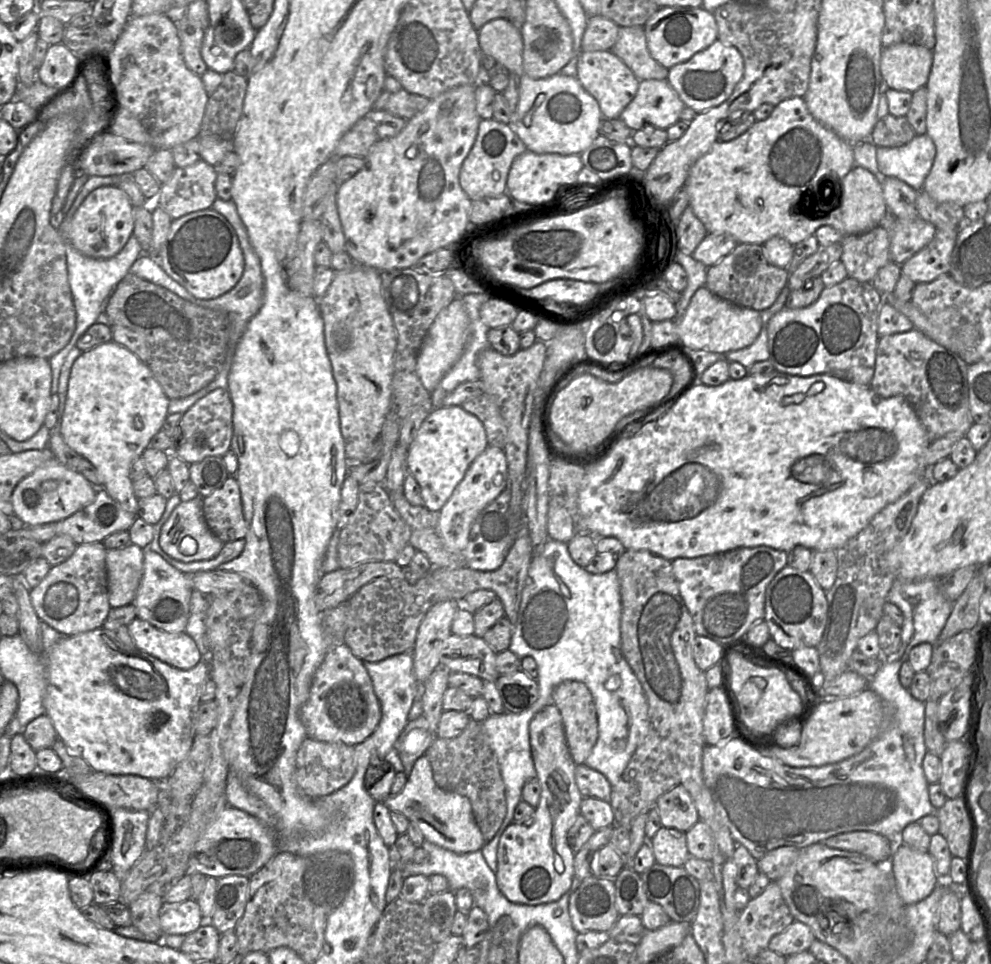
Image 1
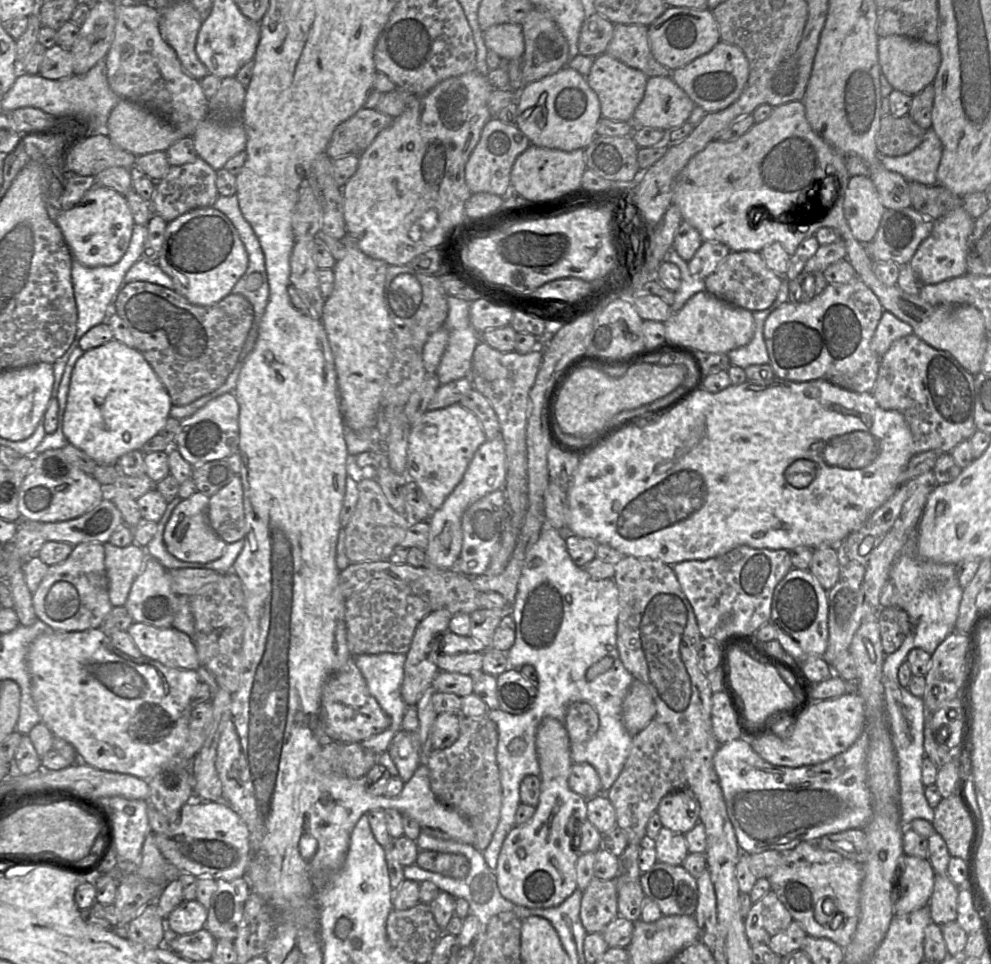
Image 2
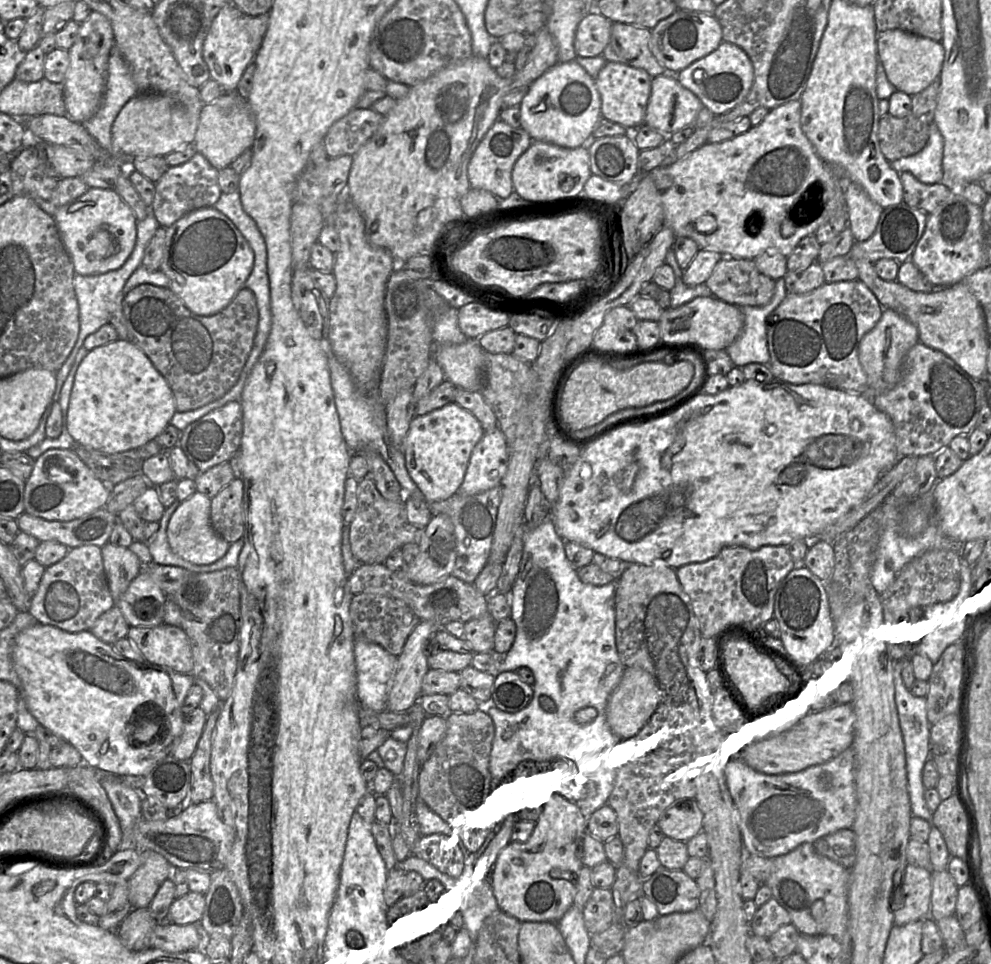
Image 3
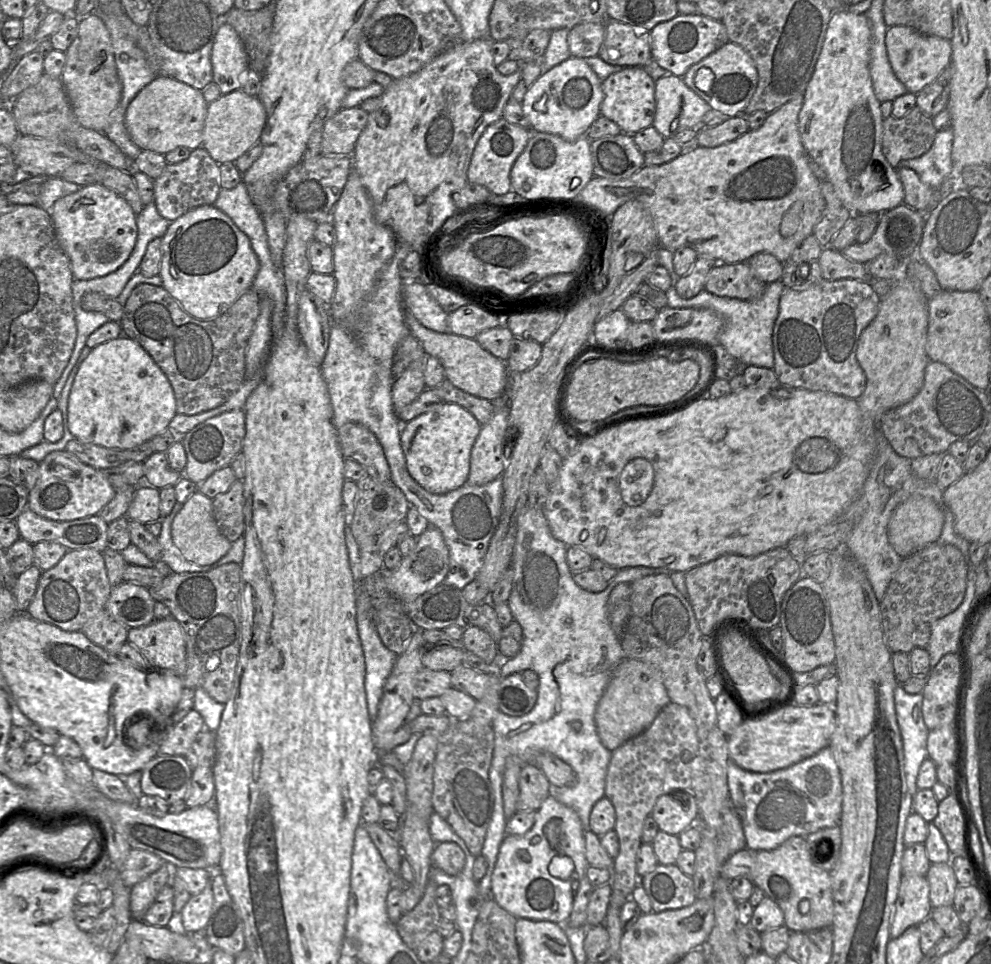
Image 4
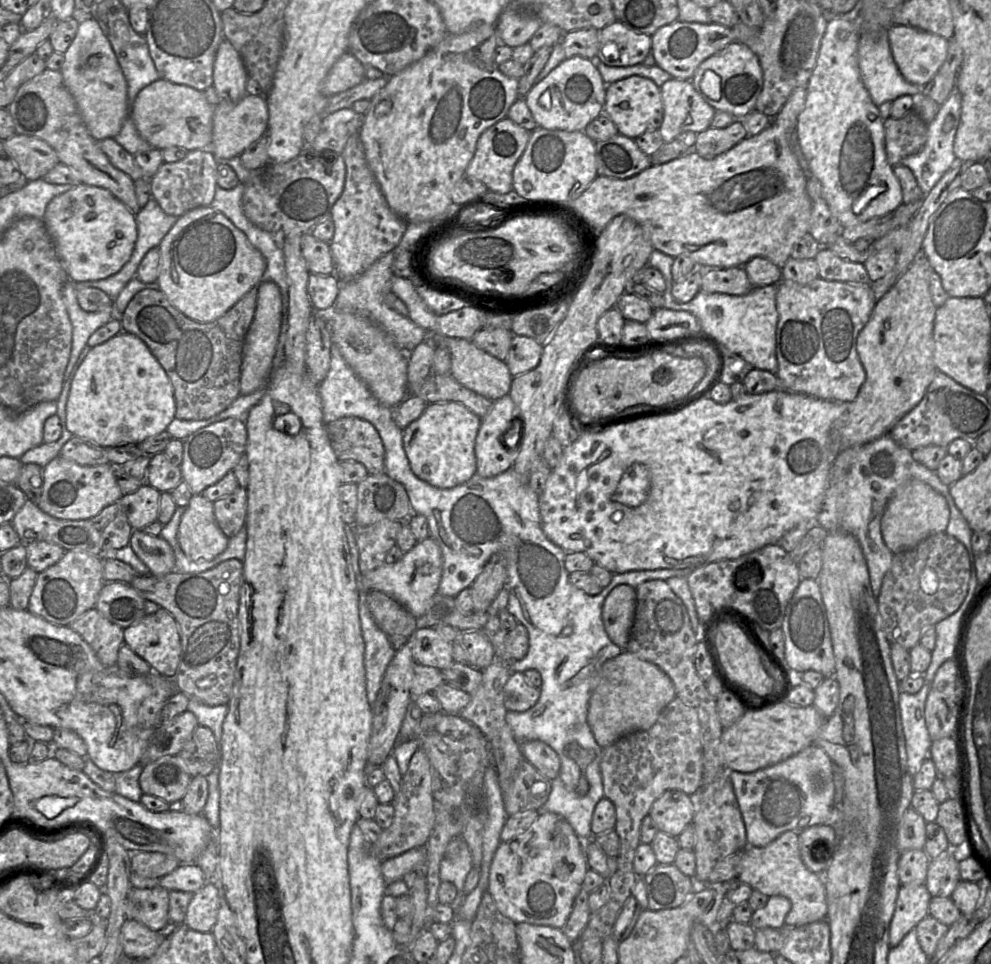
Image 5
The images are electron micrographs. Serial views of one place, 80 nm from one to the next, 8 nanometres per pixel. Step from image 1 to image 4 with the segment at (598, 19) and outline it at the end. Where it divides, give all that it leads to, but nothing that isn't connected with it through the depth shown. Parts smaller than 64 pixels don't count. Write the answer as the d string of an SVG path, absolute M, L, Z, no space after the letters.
M605 22L581 23L568 31L567 43L572 57L598 55L605 36Z

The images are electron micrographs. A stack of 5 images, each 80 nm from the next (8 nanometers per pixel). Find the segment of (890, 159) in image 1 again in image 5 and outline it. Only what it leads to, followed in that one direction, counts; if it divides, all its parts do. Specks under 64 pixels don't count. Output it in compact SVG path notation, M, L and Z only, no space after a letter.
M954 88L948 99L940 106L935 118L928 124L927 139L923 149L901 159L900 164L908 167L915 176L924 195L936 185L945 172L954 164L956 156L953 150L954 138L961 114L961 95Z

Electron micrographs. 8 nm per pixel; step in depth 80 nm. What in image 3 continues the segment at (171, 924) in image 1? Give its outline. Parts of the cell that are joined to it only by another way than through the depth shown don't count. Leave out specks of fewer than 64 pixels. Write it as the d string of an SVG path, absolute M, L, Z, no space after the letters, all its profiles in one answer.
M189 892L174 900L170 907L170 923L180 926L202 926L206 912L206 898L200 894Z

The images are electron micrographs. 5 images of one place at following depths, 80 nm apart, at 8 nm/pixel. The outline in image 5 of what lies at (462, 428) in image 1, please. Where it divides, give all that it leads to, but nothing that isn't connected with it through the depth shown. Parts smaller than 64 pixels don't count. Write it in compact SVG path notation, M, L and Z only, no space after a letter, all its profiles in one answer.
M429 403L422 414L403 429L403 449L414 475L440 489L468 481L476 473L474 444L480 420L460 403Z

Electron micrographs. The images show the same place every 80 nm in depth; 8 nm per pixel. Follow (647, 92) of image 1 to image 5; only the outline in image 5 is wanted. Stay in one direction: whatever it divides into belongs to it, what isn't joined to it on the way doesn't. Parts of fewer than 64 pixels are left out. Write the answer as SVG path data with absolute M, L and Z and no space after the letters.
M671 78L659 89L663 116L658 131L664 143L684 131L699 133L711 127L716 110L699 95L691 80Z

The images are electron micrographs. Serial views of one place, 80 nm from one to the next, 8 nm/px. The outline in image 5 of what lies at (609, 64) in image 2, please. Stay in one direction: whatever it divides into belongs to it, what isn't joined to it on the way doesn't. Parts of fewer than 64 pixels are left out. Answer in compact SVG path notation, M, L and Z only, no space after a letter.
M639 75L607 84L603 113L614 122L619 134L632 139L645 132L658 130L663 116L660 89L652 80Z

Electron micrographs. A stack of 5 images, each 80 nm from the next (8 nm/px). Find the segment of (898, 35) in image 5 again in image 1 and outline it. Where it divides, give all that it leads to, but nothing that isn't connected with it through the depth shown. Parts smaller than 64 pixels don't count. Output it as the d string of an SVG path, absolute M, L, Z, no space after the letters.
M898 43L883 47L880 73L888 87L913 93L926 86L933 63L933 49Z

